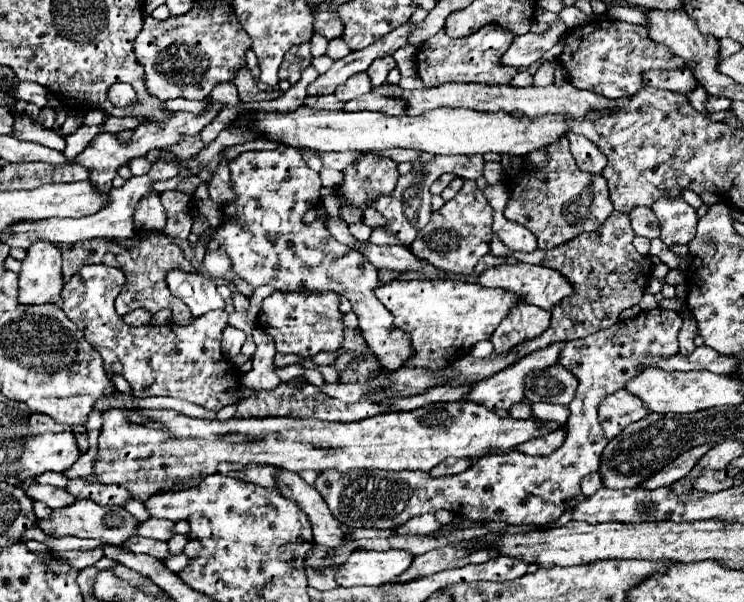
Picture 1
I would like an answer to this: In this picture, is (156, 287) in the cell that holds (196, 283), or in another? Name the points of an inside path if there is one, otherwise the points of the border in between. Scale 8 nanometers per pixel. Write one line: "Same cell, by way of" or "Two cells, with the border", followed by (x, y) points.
Two cells, with the border (195, 317), (192, 316), (190, 309), (179, 298), (173, 297), (165, 279), (170, 270), (198, 271)

